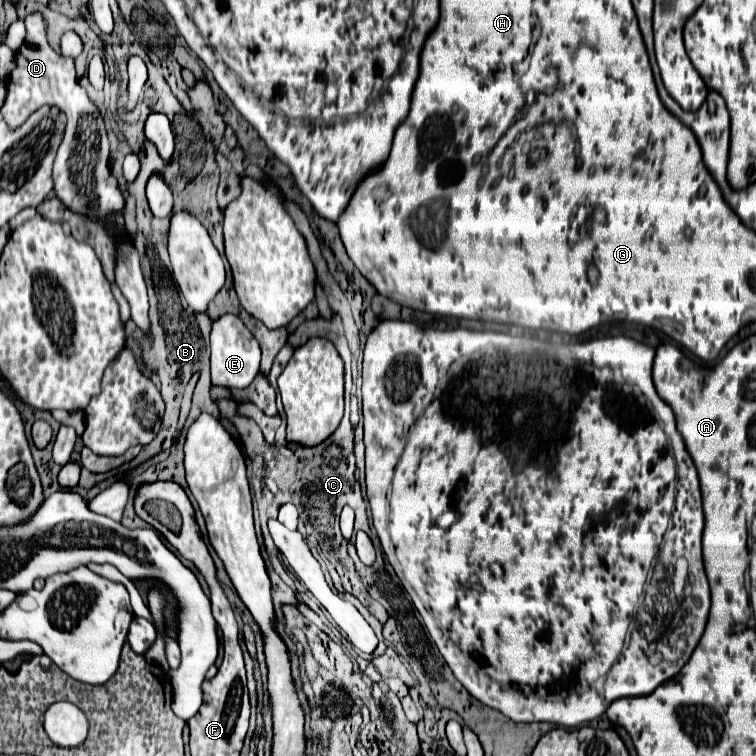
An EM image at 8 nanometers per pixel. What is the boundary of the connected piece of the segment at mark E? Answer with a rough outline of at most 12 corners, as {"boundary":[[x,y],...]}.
{"boundary":[[236,315],[214,321],[212,385],[246,389],[260,345]]}

